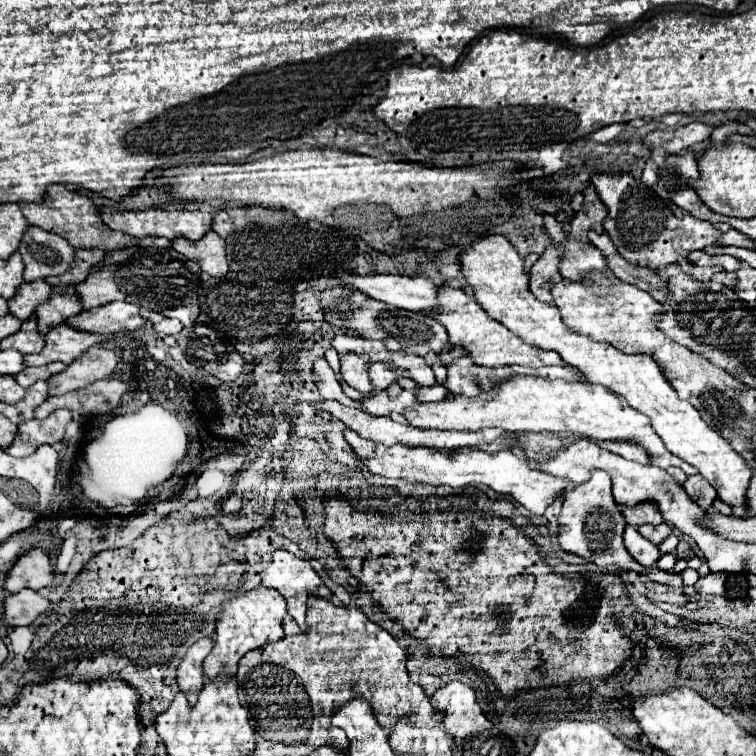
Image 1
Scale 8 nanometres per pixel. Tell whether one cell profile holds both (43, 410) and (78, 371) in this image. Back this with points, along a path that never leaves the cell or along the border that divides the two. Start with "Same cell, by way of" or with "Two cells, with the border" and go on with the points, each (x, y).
Two cells, with the border (49, 397), (69, 394), (81, 390), (82, 388), (88, 387), (90, 386), (90, 384), (93, 384), (98, 380), (103, 380), (104, 378), (111, 377)

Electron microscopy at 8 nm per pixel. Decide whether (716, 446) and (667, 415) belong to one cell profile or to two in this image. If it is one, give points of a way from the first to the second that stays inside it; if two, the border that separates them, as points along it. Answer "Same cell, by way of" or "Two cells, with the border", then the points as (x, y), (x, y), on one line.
Same cell, by way of (675, 418)

